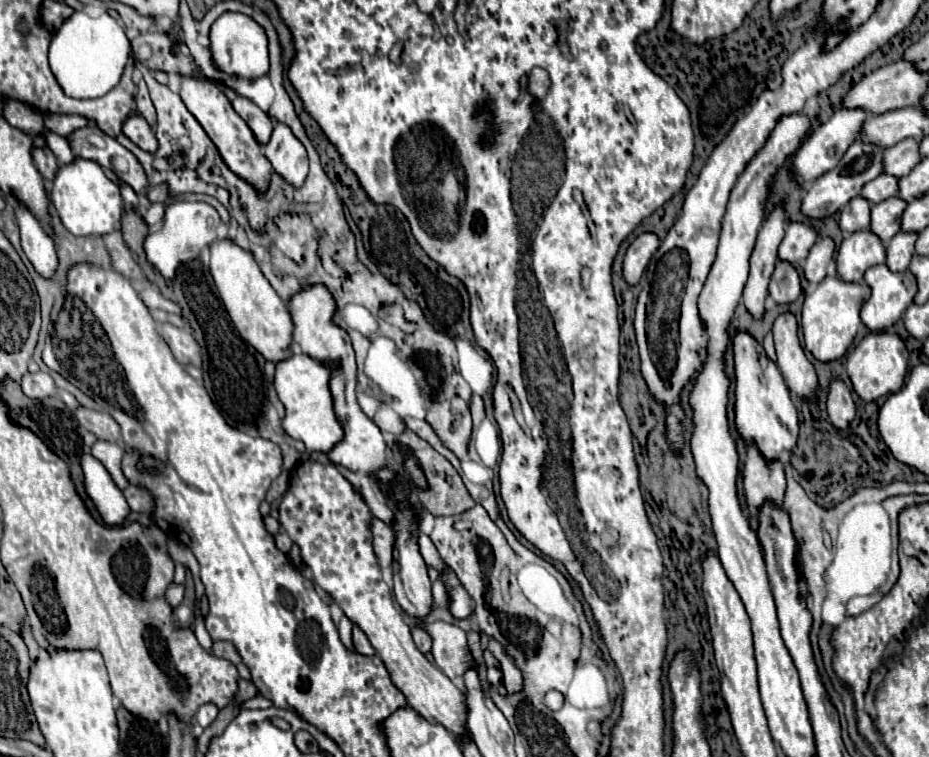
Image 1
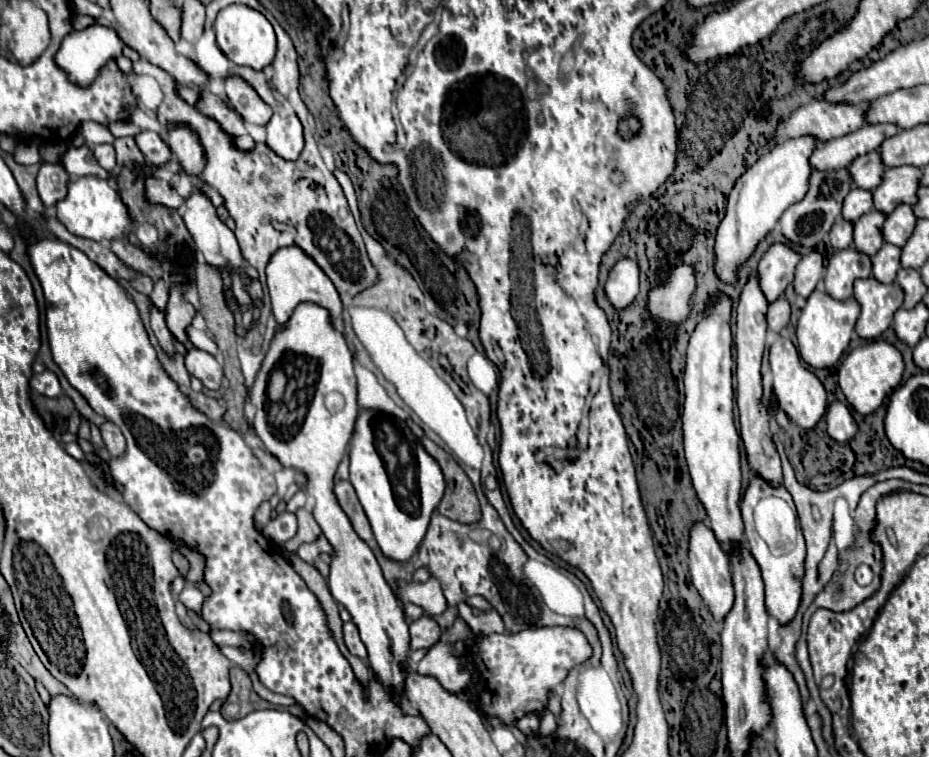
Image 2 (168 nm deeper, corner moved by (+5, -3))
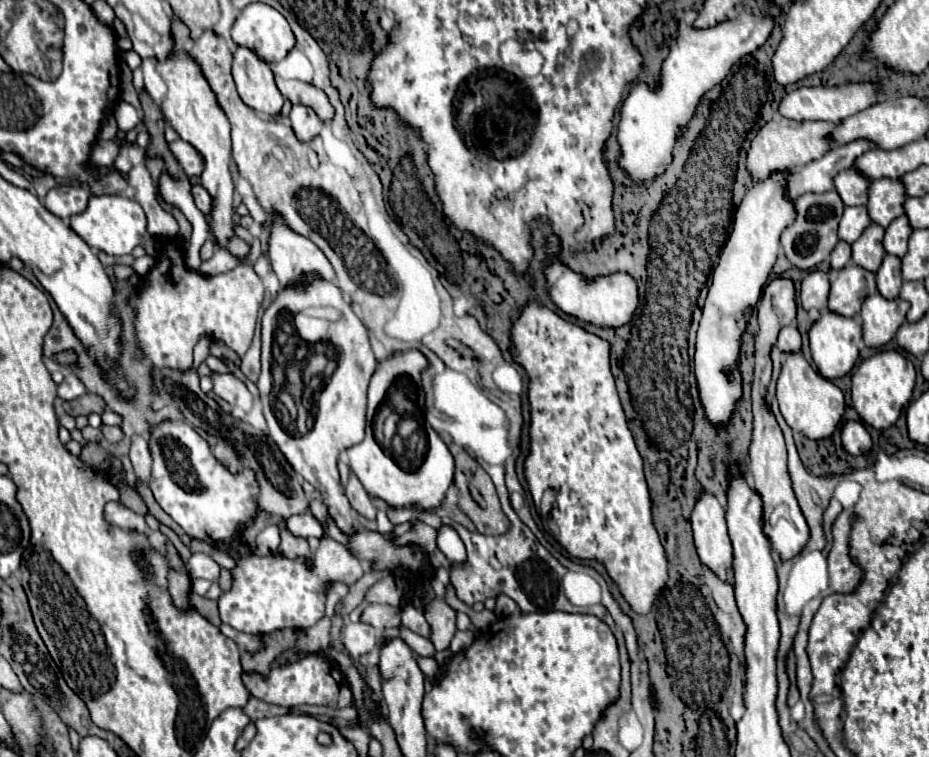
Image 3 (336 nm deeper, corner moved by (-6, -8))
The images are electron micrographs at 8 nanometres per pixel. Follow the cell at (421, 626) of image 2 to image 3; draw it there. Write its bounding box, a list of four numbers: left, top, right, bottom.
[425,597,457,651]

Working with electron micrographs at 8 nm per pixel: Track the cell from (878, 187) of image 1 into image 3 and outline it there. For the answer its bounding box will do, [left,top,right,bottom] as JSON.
[839,207,869,243]

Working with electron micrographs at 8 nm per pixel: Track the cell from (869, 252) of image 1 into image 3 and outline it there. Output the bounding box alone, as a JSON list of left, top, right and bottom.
[829,263,875,317]

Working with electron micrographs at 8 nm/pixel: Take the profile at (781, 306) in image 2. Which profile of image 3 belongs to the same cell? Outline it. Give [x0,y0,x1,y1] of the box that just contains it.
[777,325,801,353]

